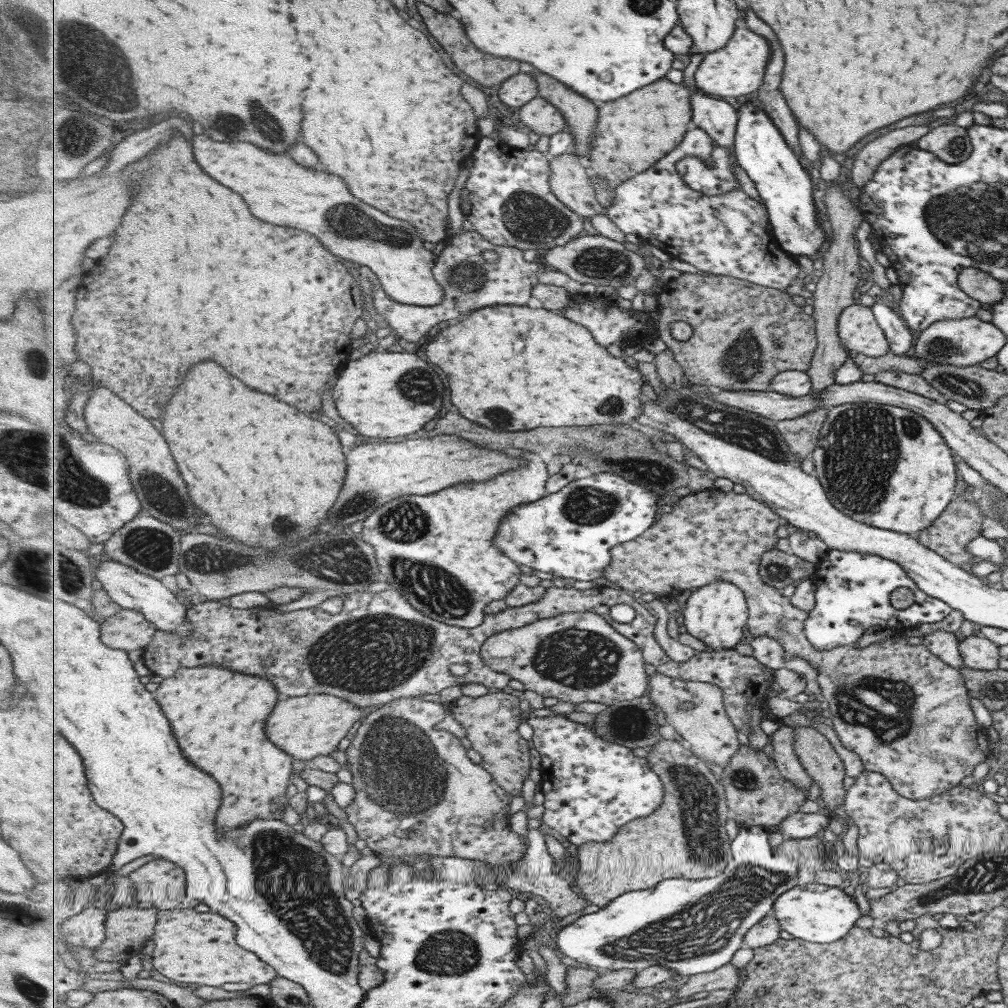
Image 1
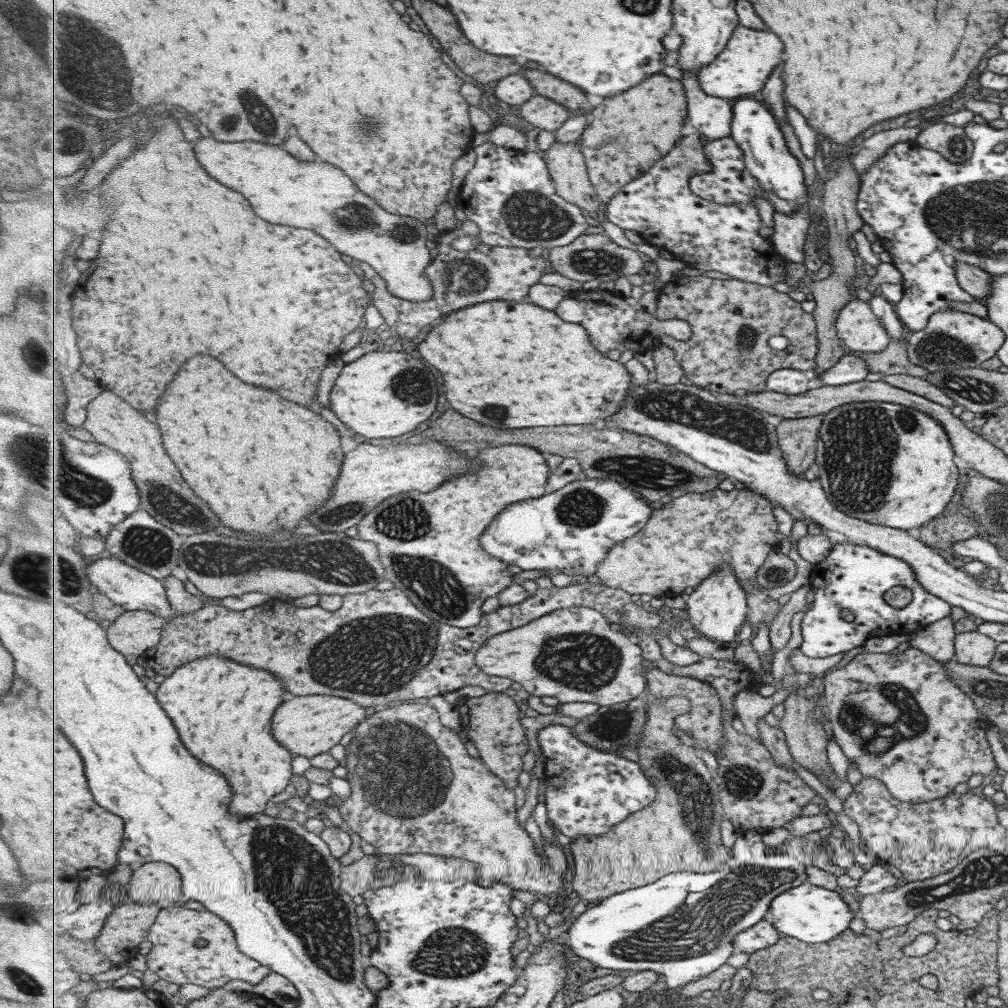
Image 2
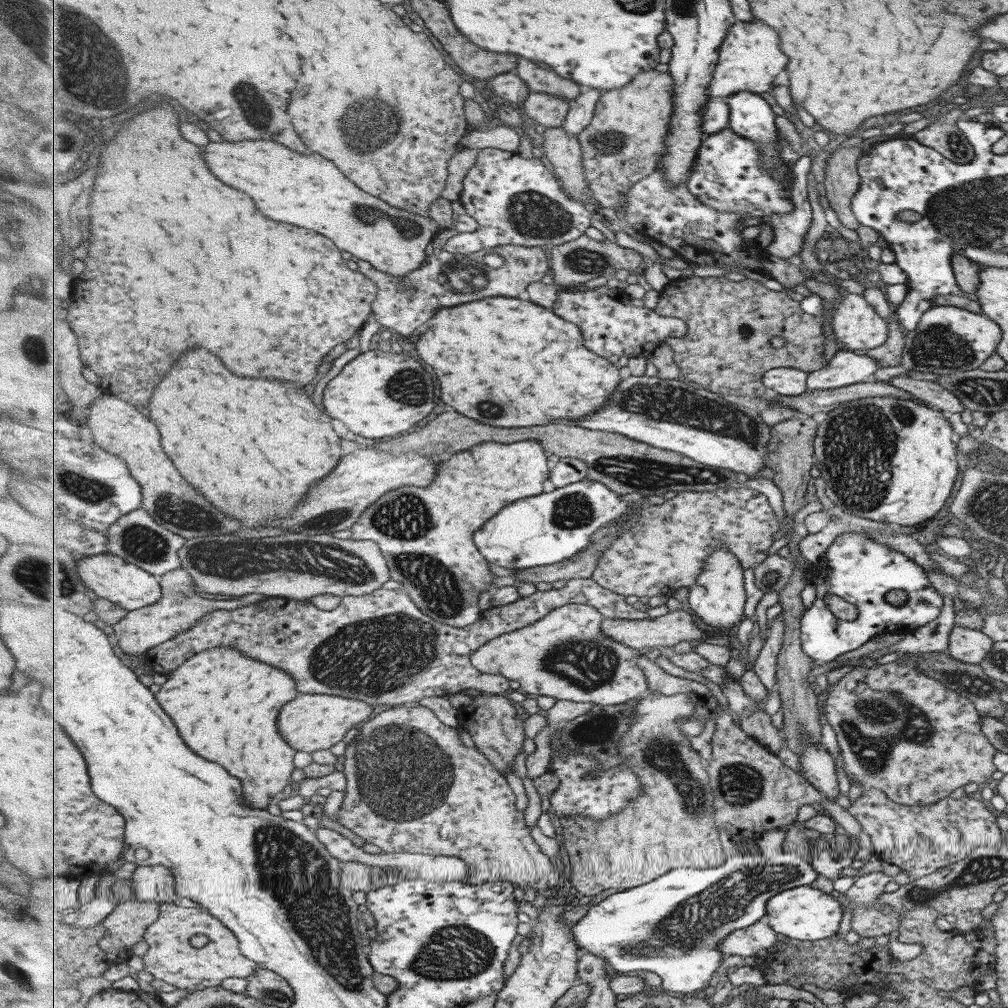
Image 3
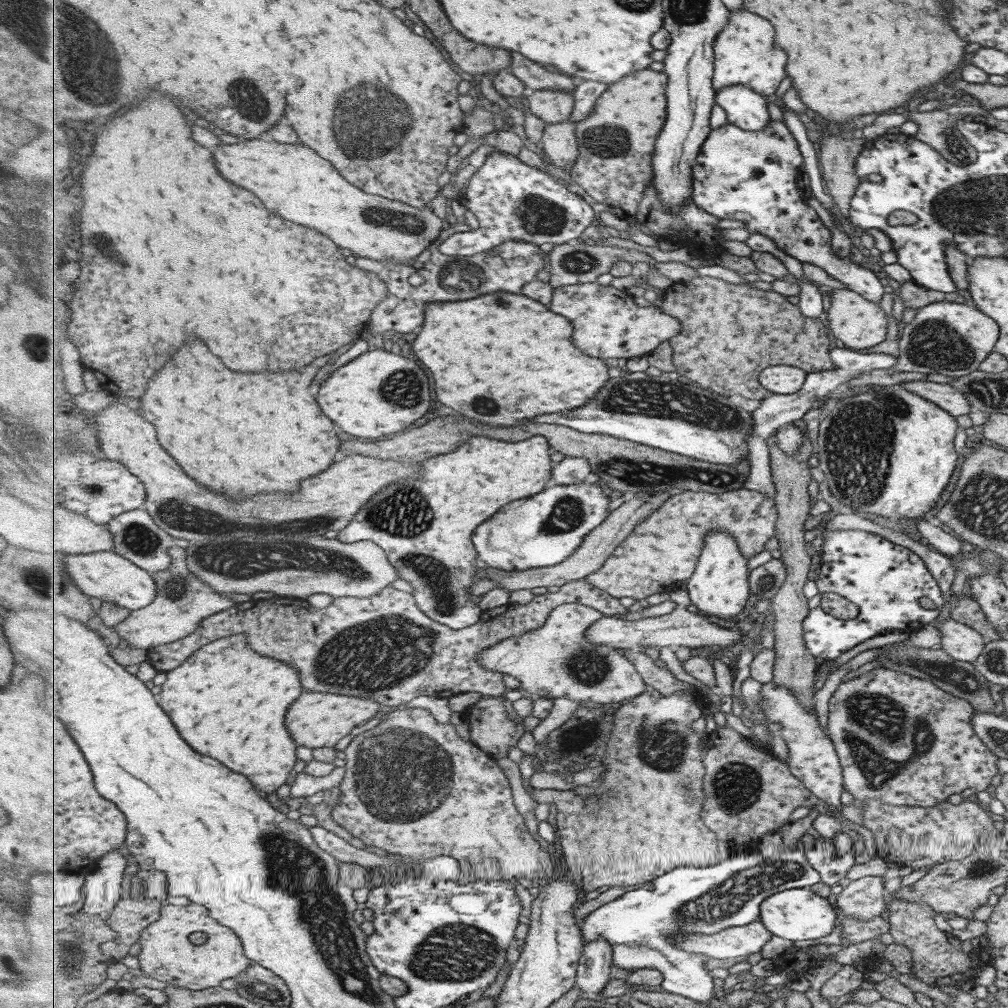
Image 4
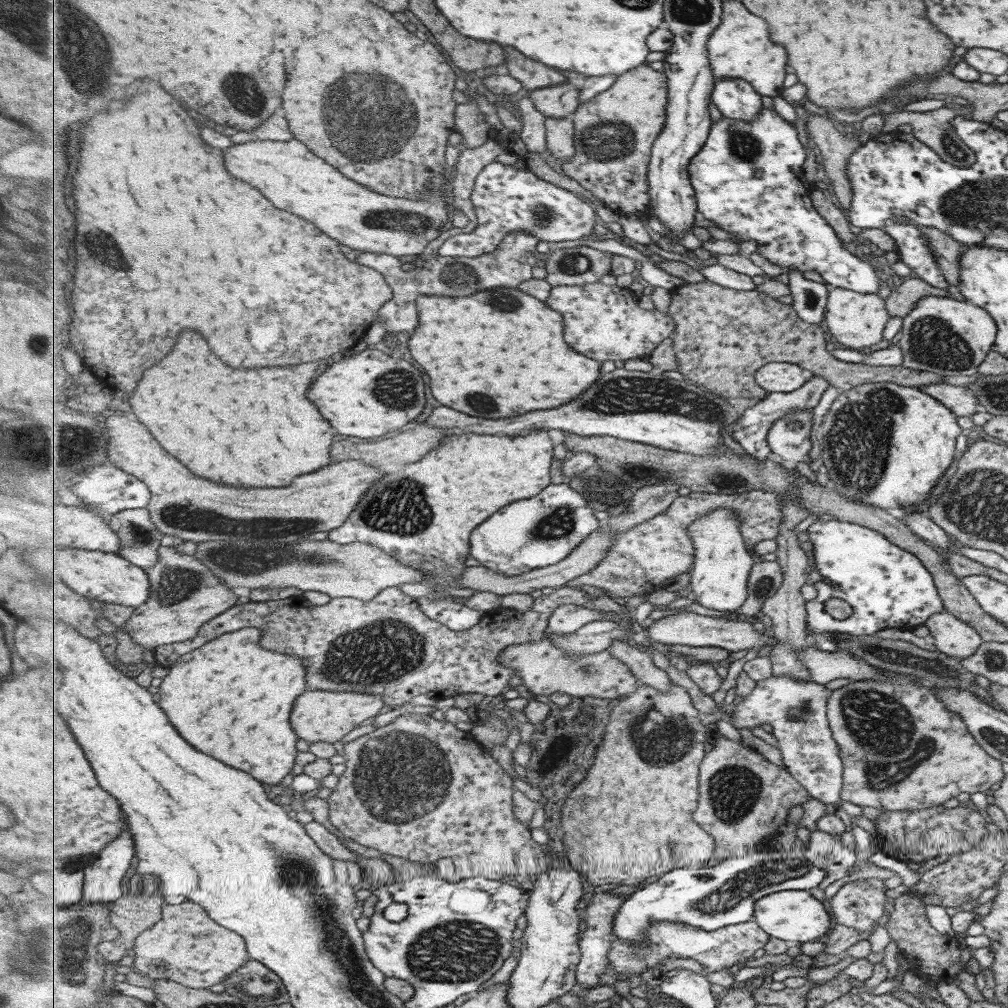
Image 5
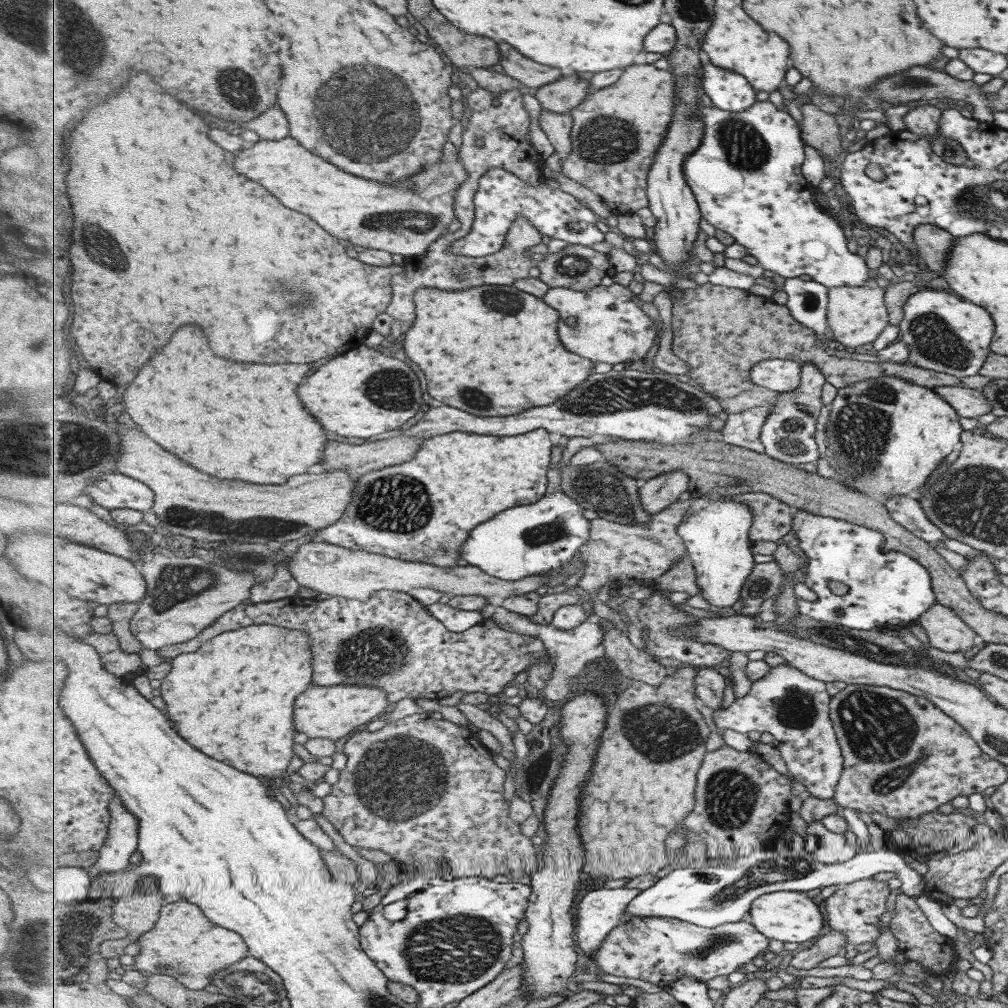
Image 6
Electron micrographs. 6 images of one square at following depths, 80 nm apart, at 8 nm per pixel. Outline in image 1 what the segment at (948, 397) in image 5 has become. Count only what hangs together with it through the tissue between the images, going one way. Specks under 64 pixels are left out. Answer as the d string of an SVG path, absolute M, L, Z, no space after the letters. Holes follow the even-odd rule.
M885 370L874 374L874 380L907 392L928 398L945 405L946 398L935 390L928 382L915 373L905 373L897 370Z

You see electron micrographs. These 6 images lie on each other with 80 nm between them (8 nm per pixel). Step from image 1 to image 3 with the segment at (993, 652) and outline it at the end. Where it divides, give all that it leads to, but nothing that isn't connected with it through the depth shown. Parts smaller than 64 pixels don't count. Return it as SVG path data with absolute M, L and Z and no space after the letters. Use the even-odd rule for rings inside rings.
M953 625L949 631L946 652L955 660L977 665L993 641L979 630Z

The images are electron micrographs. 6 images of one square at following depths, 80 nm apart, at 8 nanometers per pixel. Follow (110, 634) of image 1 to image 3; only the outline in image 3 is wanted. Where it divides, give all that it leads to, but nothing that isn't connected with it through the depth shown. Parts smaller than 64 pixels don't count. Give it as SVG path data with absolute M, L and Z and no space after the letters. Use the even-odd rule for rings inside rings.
M183 566L167 572L159 579L162 585L161 600L150 607L130 611L121 622L113 626L115 637L118 640L117 644L123 653L130 655L145 654L152 648L166 643L186 630L190 630L198 620L203 619L204 616L211 614L214 610L235 610L268 598L265 594L248 594L227 600L203 598L199 594L200 590L197 589L195 579Z

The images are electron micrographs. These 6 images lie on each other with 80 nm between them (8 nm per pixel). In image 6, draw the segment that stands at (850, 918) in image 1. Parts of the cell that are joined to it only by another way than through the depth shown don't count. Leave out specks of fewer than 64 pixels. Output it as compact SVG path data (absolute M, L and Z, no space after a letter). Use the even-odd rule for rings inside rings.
M781 890L760 896L755 900L748 919L759 929L759 932L770 939L782 942L807 942L815 938L823 928L823 918L817 906L805 893L797 891Z

